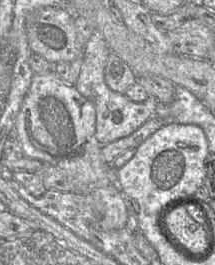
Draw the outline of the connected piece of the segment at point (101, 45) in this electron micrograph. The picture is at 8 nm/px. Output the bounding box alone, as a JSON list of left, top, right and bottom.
[74,31,157,145]

